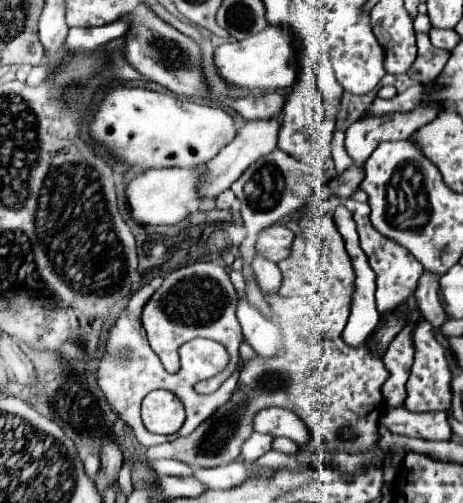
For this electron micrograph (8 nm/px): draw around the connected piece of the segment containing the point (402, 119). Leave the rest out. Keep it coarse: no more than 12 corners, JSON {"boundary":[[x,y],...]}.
{"boundary":[[438,107],[366,115],[346,129],[346,151],[362,165],[382,141],[408,139]]}

